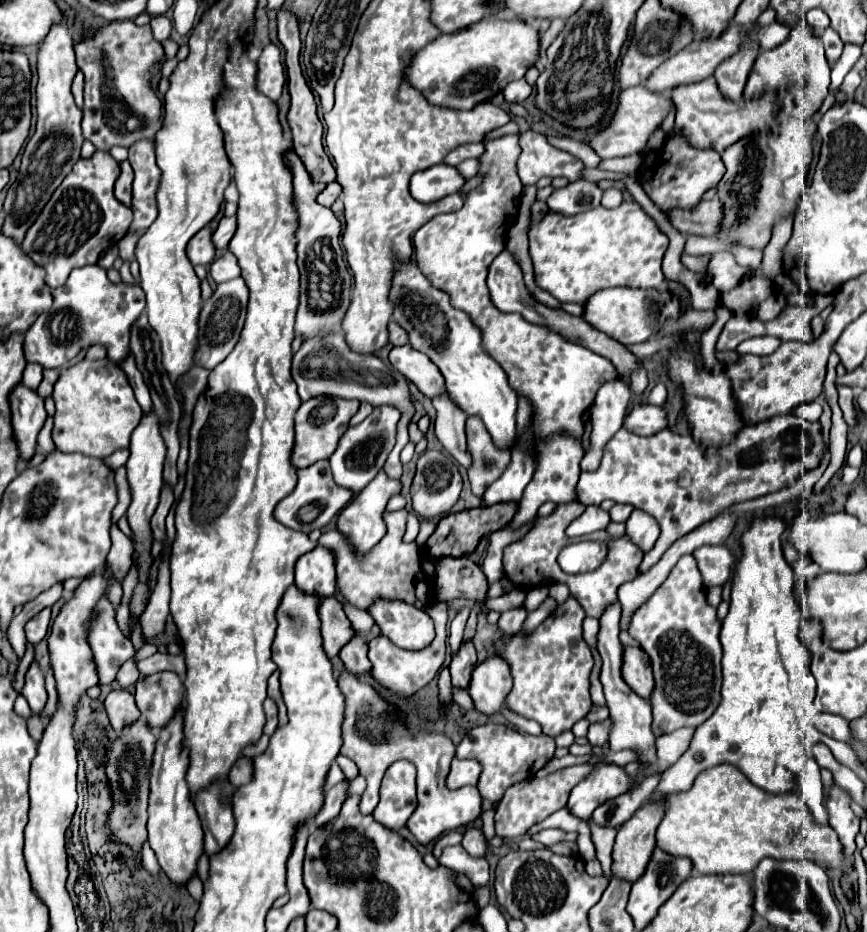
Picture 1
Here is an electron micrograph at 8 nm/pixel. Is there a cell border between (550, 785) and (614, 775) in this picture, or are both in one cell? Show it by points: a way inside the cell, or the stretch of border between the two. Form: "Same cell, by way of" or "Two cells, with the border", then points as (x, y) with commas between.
Two cells, with the border (566, 807), (571, 790), (583, 778), (586, 778), (587, 774), (595, 766)

